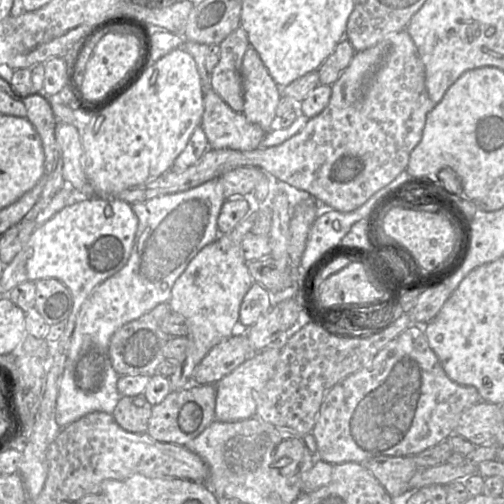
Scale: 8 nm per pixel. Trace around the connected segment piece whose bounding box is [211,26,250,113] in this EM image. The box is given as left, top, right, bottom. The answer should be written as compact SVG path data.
M240 26L220 43L220 60L211 73L212 89L237 113L244 108L242 61L249 47L247 33Z

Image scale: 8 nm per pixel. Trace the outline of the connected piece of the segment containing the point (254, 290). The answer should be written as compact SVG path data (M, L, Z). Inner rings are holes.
M254 282L241 302L239 322L244 327L251 327L274 305L274 296L261 284Z

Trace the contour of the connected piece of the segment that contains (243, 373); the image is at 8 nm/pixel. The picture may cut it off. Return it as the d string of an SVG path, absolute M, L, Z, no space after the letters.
M264 348L254 352L241 365L214 384L216 388L215 420L236 422L254 417L259 396L273 376L279 356L279 348Z

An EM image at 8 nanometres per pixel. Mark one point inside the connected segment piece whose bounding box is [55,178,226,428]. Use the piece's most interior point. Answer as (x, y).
(172, 228)

